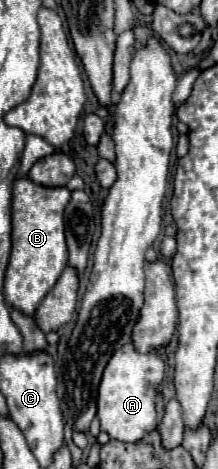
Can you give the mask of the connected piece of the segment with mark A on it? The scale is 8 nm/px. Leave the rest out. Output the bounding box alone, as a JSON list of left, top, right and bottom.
[98,344,164,442]

